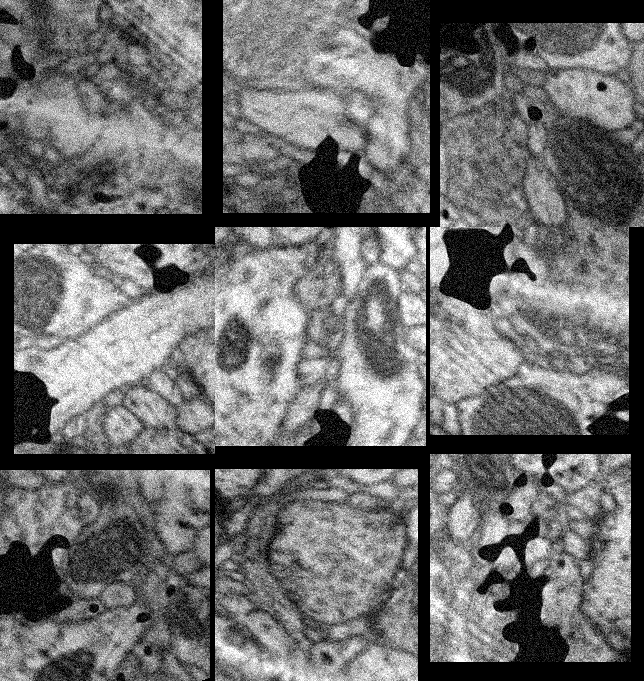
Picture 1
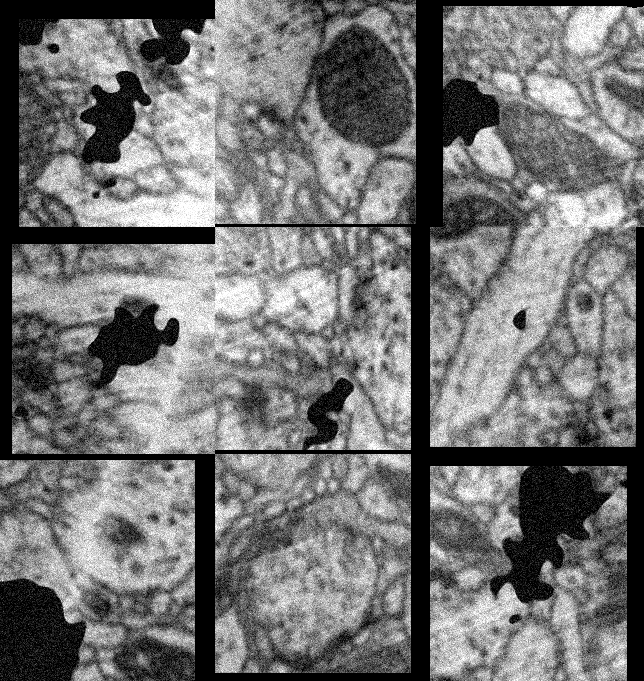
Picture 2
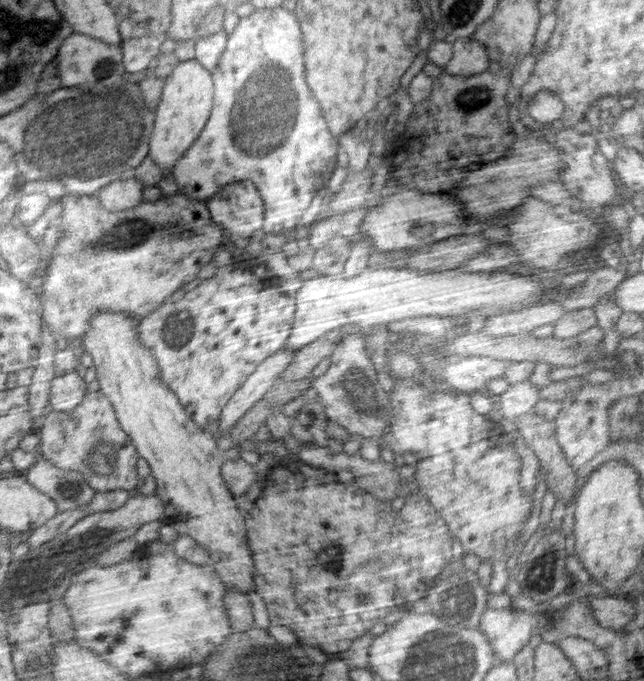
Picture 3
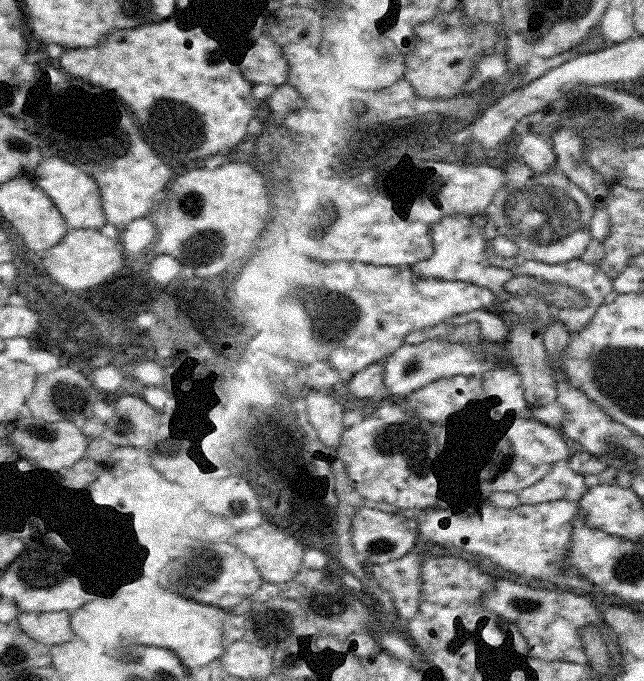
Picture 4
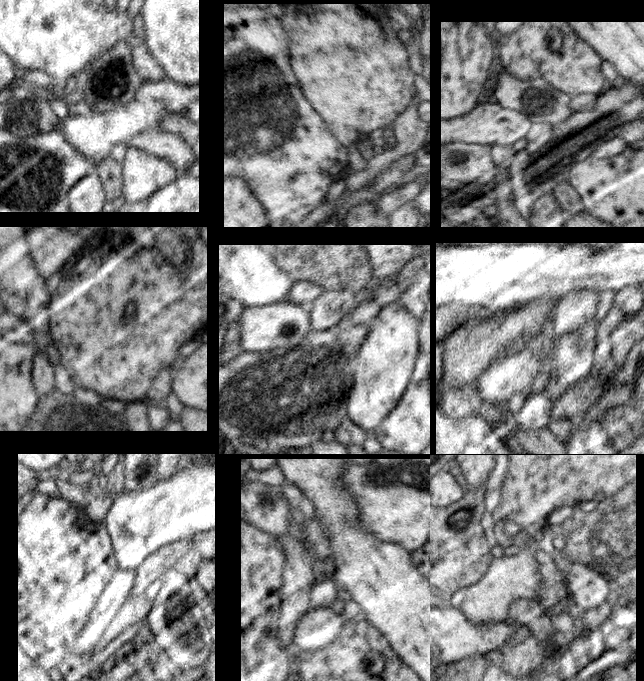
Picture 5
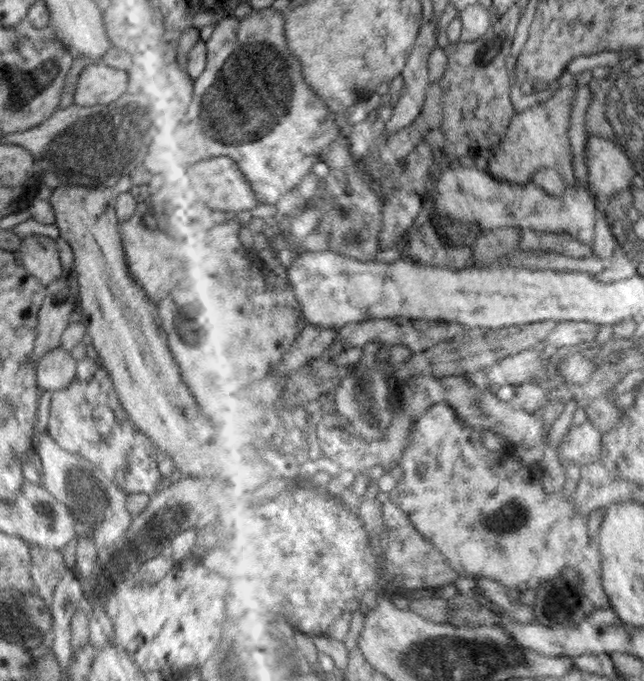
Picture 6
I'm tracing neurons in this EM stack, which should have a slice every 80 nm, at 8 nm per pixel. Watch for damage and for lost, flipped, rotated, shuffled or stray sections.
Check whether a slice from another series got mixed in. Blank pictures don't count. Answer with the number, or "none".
4

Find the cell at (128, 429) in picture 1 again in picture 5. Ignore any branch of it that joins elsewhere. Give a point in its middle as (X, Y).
(268, 509)

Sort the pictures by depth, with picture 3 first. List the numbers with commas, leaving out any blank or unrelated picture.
3, 5, 6, 2, 1

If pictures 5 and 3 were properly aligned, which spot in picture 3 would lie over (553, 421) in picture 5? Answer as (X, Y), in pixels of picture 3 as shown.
(544, 401)

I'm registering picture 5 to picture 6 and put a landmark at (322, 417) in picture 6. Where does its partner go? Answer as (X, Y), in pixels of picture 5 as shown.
(143, 649)

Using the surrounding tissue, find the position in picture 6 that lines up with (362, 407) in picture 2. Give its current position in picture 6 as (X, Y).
(253, 395)

